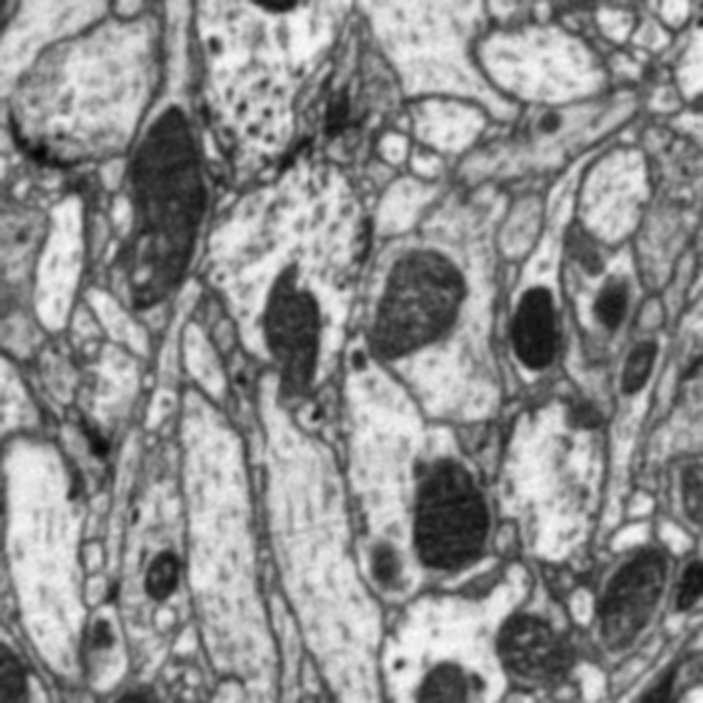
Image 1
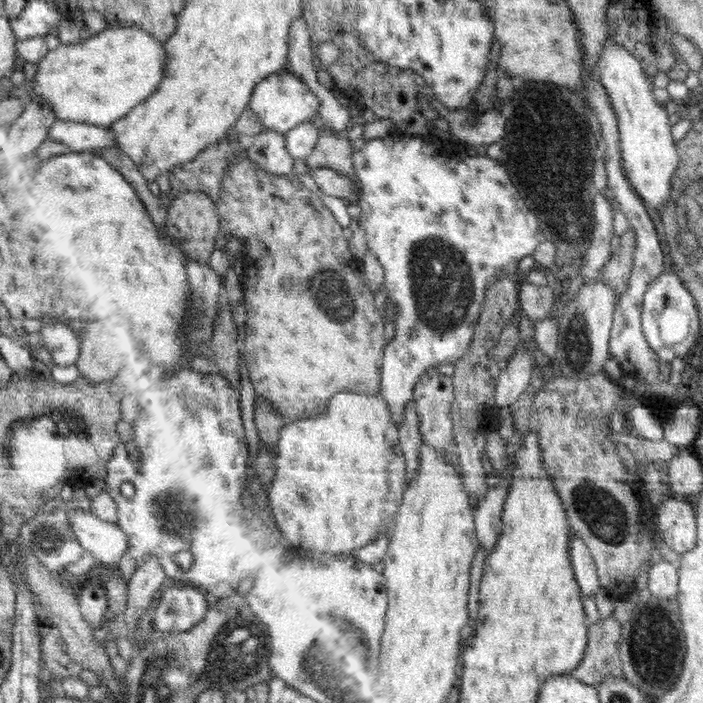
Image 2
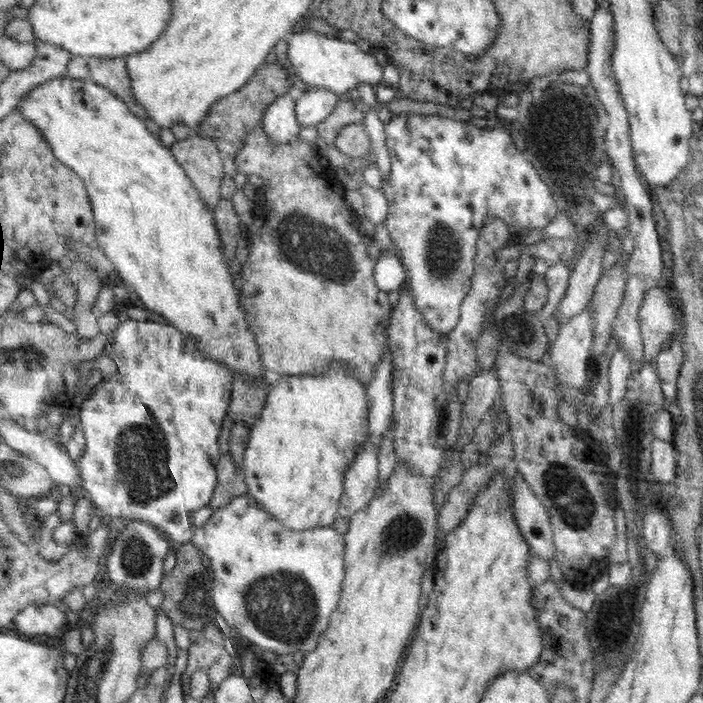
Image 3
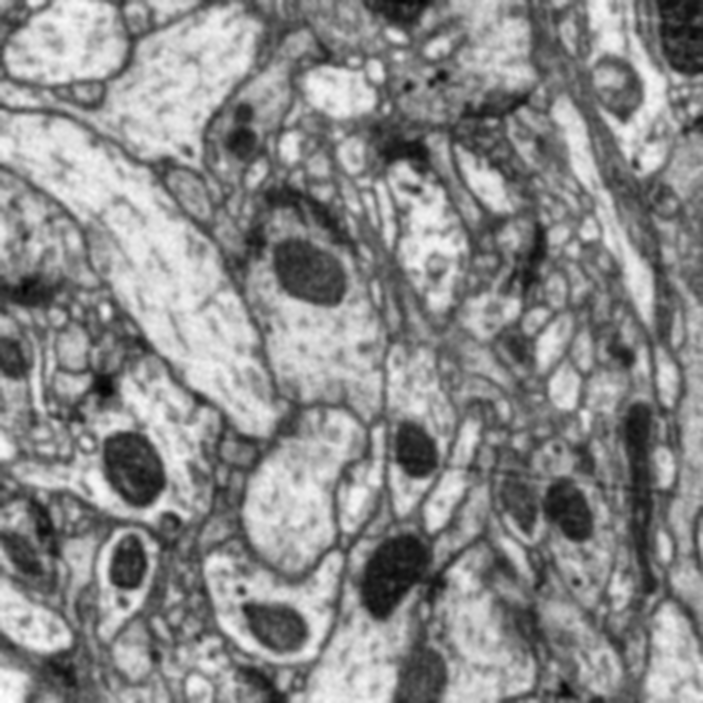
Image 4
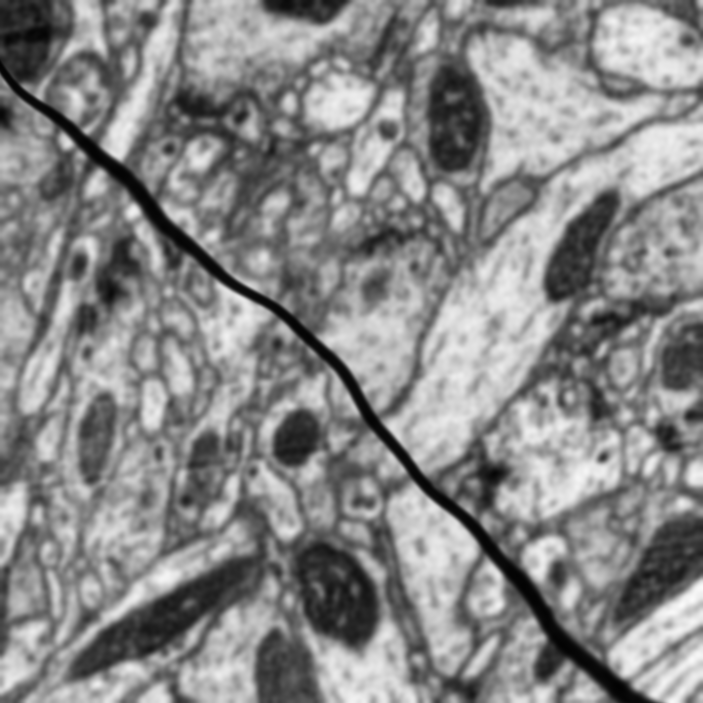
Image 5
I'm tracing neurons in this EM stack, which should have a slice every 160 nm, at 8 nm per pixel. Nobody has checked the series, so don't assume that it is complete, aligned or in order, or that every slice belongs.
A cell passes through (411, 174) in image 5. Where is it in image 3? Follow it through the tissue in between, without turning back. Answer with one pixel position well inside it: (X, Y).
(314, 107)

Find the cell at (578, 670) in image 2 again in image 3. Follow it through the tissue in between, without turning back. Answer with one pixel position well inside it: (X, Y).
(566, 659)

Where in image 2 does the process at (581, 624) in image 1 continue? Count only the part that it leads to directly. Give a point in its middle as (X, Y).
(180, 610)

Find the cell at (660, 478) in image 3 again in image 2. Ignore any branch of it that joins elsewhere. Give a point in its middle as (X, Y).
(685, 474)

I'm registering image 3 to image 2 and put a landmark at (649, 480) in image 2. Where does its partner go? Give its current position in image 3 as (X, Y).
(625, 475)

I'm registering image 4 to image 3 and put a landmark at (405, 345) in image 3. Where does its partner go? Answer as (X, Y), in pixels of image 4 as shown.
(403, 365)

